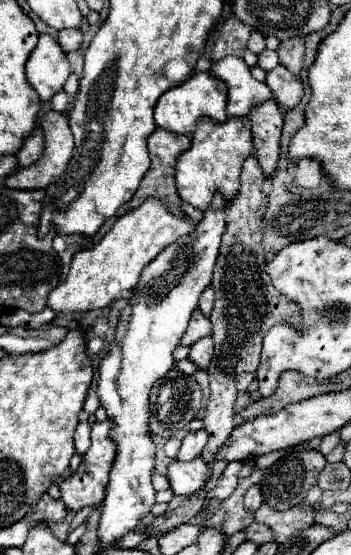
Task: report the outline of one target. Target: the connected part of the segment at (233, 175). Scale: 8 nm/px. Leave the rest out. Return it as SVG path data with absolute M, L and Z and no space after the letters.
M203 117L193 133L191 149L187 149L177 159L175 179L181 199L199 211L205 211L209 207L215 191L221 191L225 199L231 201L239 191L239 171L243 159L251 151L253 151L253 135L243 119L229 117L225 123L217 123L211 121L209 117Z

